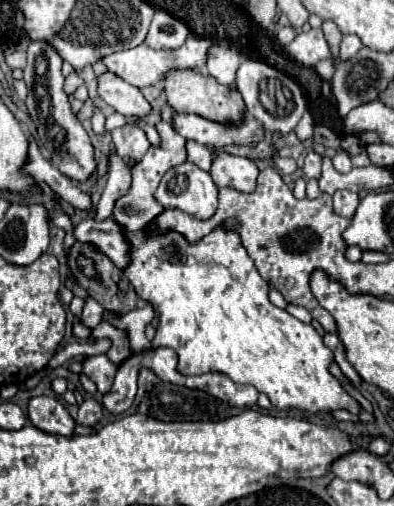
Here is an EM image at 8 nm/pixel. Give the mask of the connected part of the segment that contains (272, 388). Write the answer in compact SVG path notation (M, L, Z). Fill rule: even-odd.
M161 121L161 123L157 125L157 131L159 131L159 135L161 135L161 145L159 145L159 147L149 147L149 151L145 153L145 157L133 167L133 185L131 185L129 193L123 195L123 197L117 201L115 209L113 209L113 219L125 229L125 233L127 233L131 245L133 245L133 247L131 247L131 265L125 269L125 277L133 283L137 295L139 295L141 299L145 299L147 303L153 305L155 315L157 315L157 321L159 321L157 333L155 333L155 339L151 341L151 345L153 345L153 347L171 347L171 349L177 353L177 369L179 369L179 373L183 373L183 375L203 375L203 373L211 373L211 371L223 373L223 375L227 375L227 377L229 377L231 381L235 381L235 383L243 383L243 385L253 385L253 387L257 387L257 391L259 391L259 393L265 393L265 395L269 397L269 401L271 401L277 409L295 407L295 409L309 411L309 413L331 413L331 411L337 411L337 409L347 409L349 413L355 413L355 415L361 413L361 411L363 411L361 405L345 391L345 387L341 385L341 381L339 381L335 375L329 373L329 365L333 363L333 351L331 351L329 347L325 347L323 337L319 337L319 333L317 333L311 325L301 323L299 319L295 319L293 315L289 315L285 309L279 309L279 307L275 307L275 305L269 301L267 281L263 281L261 275L257 273L257 269L255 269L253 261L249 259L247 251L241 247L239 235L237 235L235 231L225 231L223 227L217 227L211 235L207 235L203 241L193 243L193 245L187 243L187 239L185 239L183 235L175 233L175 231L171 231L171 233L167 233L167 235L147 237L147 233L145 233L147 225L163 211L163 205L159 205L159 203L155 201L153 193L155 193L155 189L157 189L161 177L167 173L167 169L171 169L171 167L175 167L175 165L181 165L181 163L185 161L185 139L183 139L169 123L165 123L165 121Z

